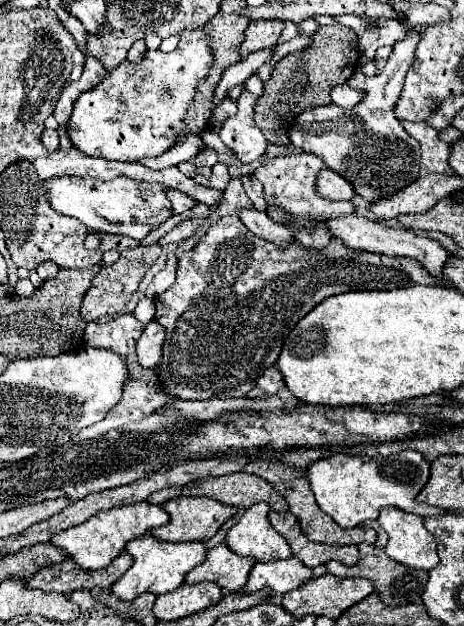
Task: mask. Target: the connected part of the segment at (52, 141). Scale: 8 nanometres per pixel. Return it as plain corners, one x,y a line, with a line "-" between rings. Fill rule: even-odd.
45,129
41,139
43,139
43,145
45,145
47,151
57,151
57,149
59,149
59,137
57,137
57,131

